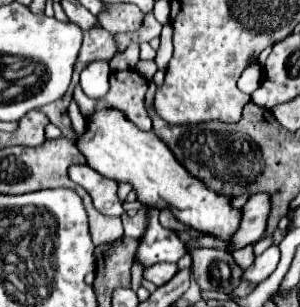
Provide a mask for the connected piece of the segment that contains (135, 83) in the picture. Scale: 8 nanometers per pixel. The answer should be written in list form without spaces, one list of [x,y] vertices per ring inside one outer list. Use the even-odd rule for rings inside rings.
[[[126,69],[126,71],[110,73],[110,91],[104,97],[90,99],[84,95],[80,85],[76,85],[74,99],[78,101],[84,117],[90,117],[98,109],[114,107],[120,109],[136,127],[140,127],[142,131],[150,131],[152,121],[144,109],[146,87],[148,83],[142,75],[138,75],[134,69]]]

